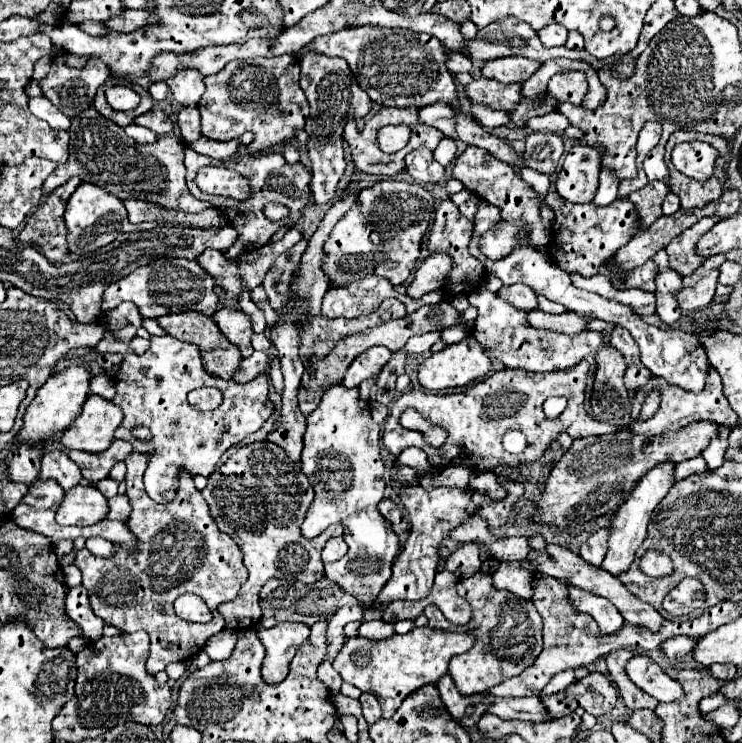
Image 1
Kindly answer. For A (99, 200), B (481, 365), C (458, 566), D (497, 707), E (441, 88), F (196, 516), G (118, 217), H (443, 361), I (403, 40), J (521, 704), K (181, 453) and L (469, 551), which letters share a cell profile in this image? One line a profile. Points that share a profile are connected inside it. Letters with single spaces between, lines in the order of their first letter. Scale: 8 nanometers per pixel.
A G
B H
C L
D J
E I
F
K

